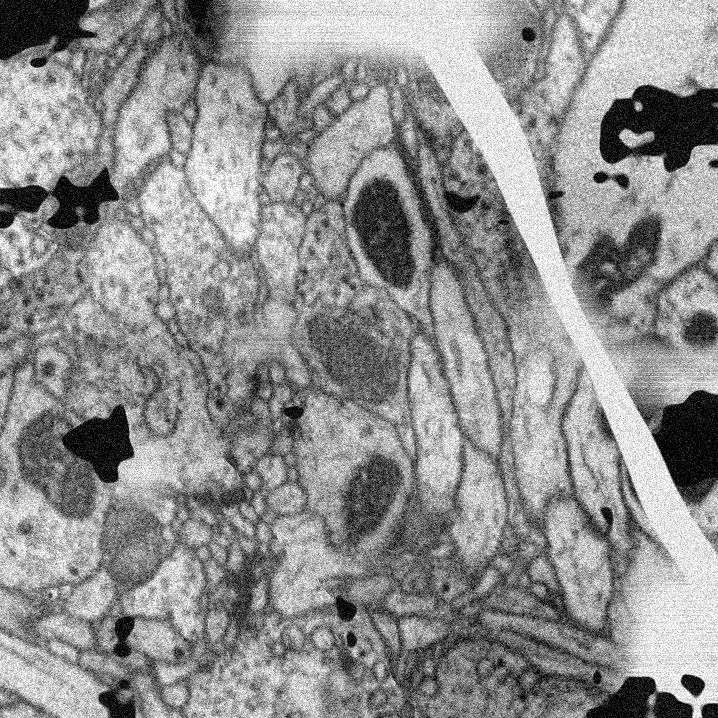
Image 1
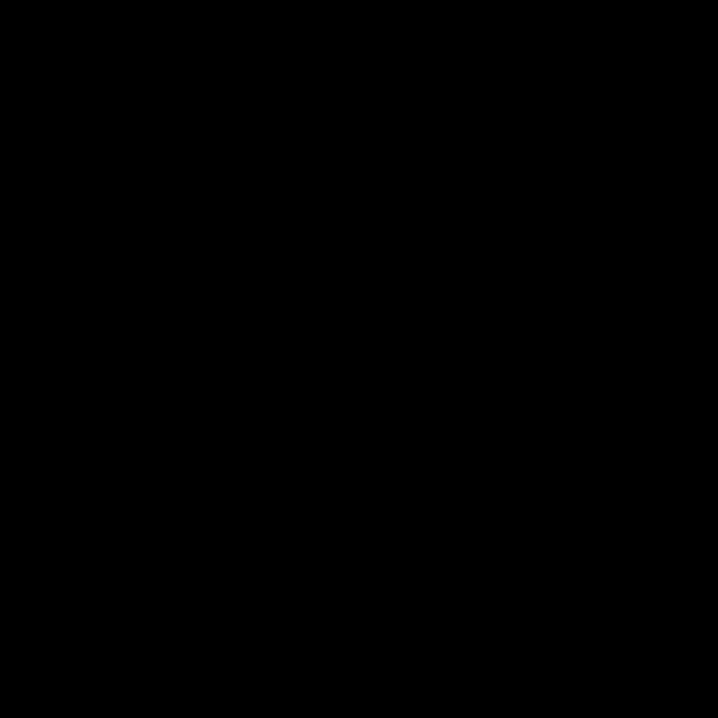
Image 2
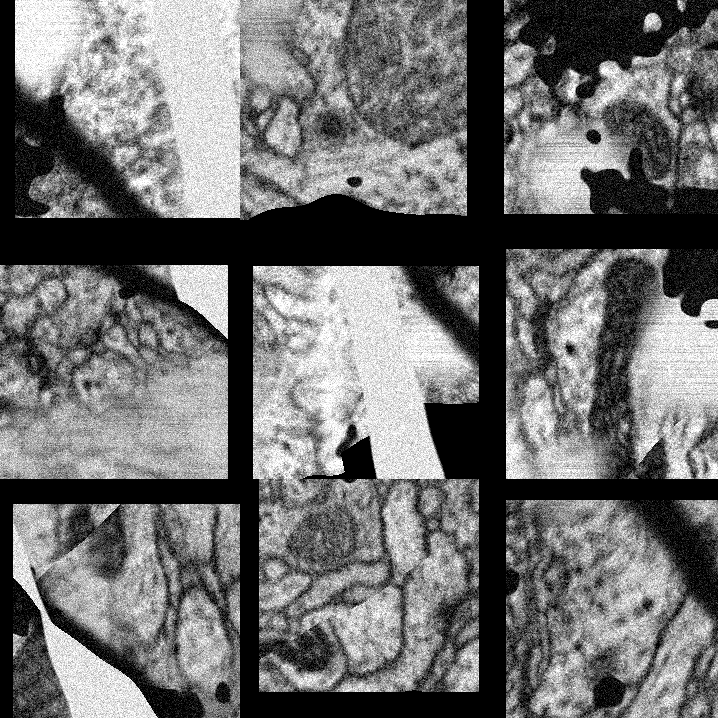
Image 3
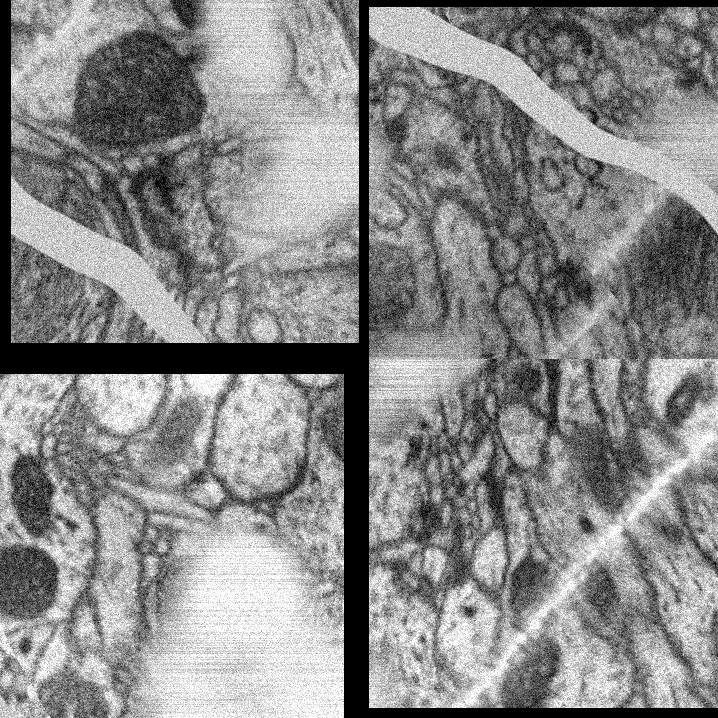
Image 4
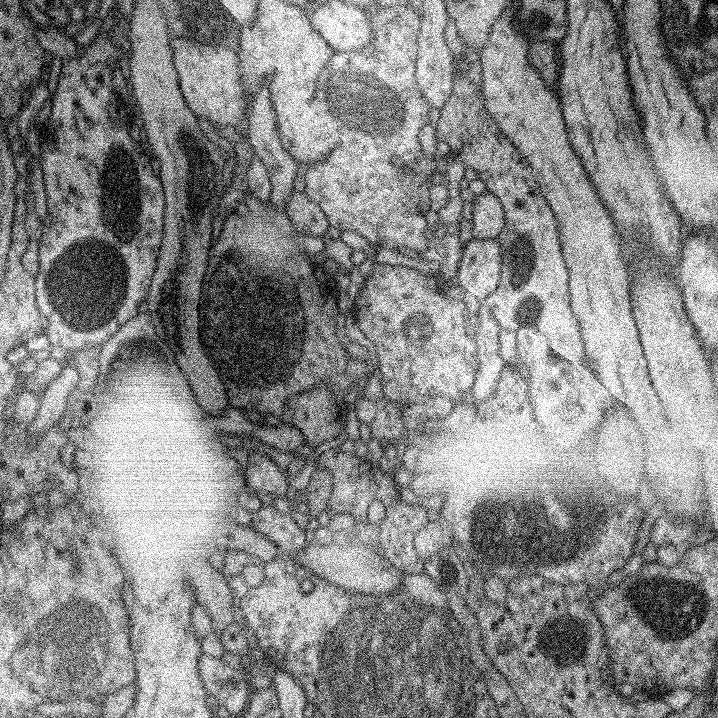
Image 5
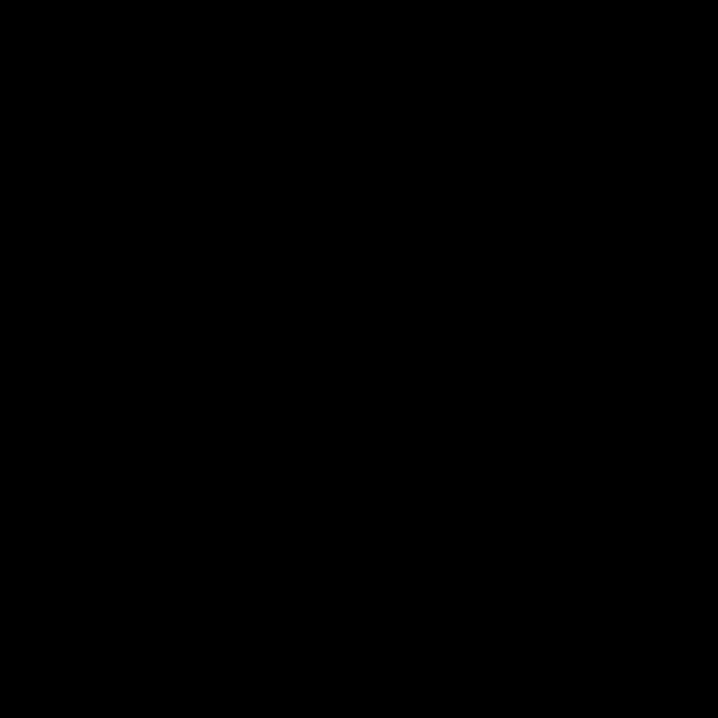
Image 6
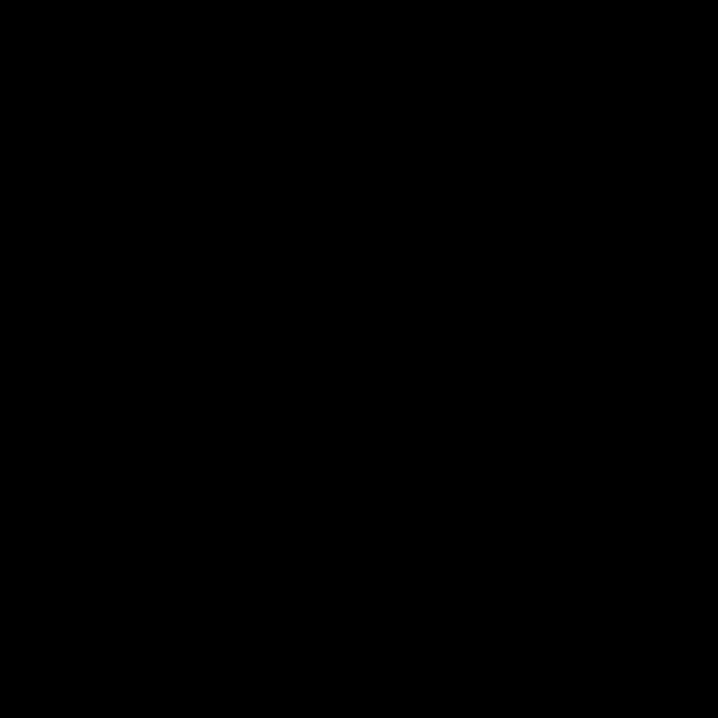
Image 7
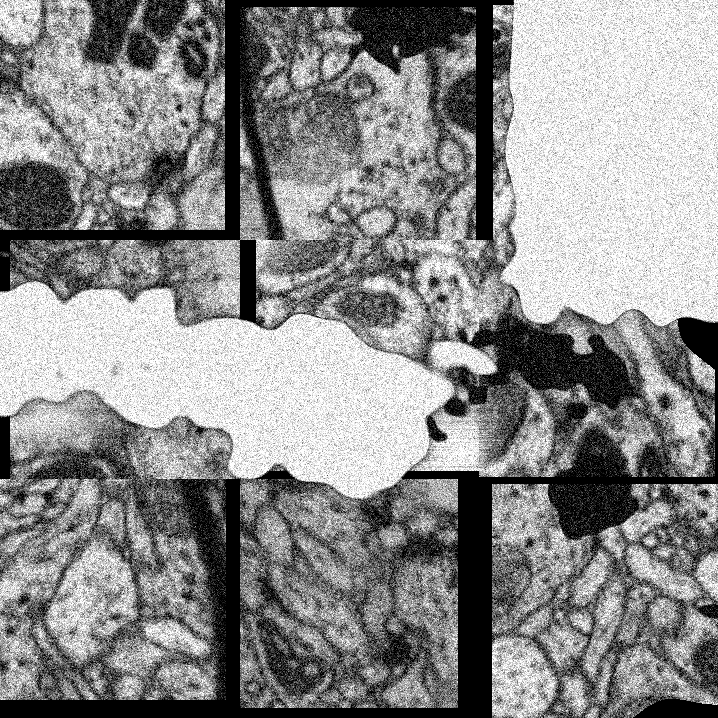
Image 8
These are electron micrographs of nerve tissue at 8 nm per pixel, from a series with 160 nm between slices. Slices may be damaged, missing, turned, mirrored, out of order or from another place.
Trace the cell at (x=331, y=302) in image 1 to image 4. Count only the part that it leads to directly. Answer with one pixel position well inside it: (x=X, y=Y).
(x=390, y=661)

